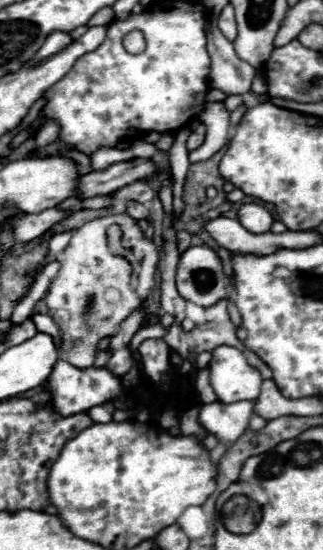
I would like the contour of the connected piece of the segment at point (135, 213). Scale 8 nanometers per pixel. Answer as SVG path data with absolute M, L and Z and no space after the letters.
M128 203L128 205L126 205L126 213L128 213L132 219L136 219L136 221L140 221L140 219L150 221L150 211L148 211L148 207L142 205L142 203Z

